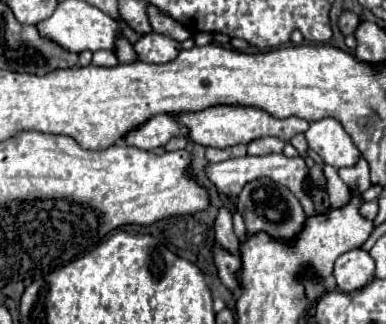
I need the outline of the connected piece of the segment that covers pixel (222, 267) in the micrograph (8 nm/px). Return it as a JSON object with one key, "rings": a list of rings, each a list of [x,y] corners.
{"rings":[[[219,244],[213,246],[213,262],[217,266],[217,272],[219,272],[219,278],[221,282],[229,288],[229,290],[235,290],[237,288],[237,278],[235,278],[235,272],[241,268],[241,260],[237,256],[233,256],[231,252],[225,252],[225,248],[221,248]]]}

